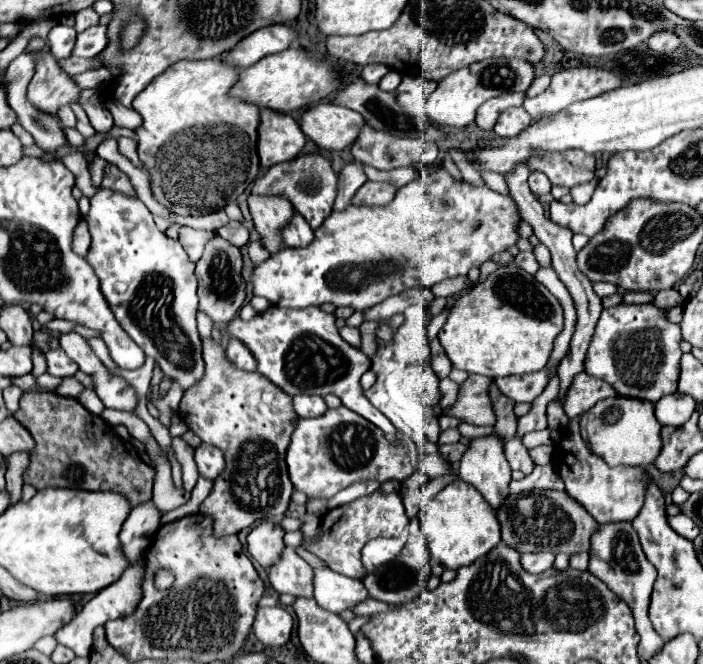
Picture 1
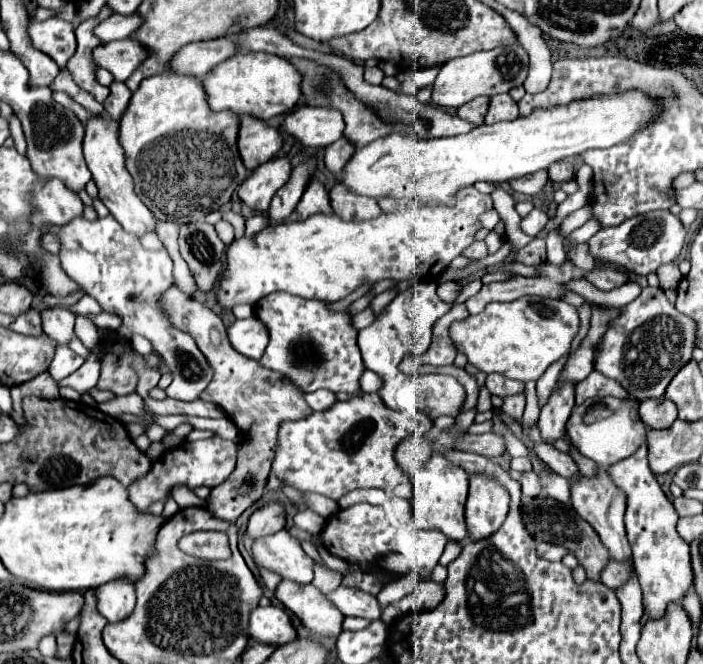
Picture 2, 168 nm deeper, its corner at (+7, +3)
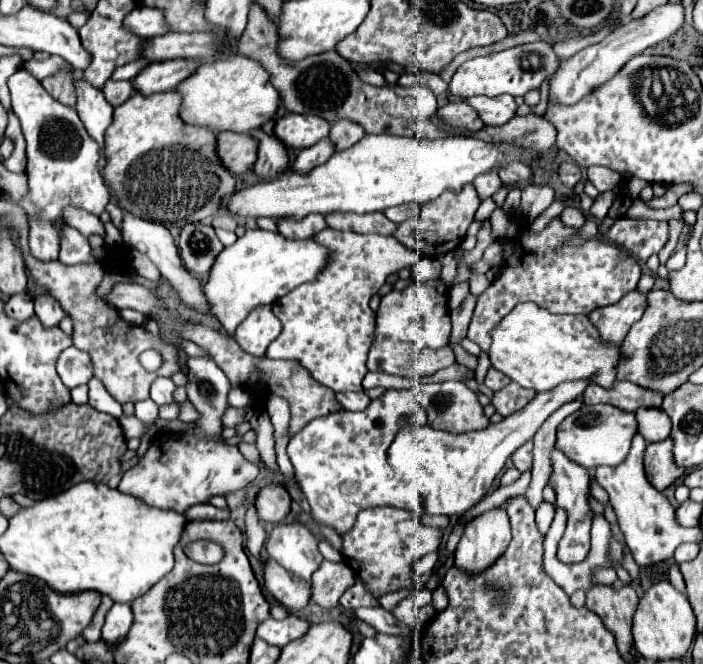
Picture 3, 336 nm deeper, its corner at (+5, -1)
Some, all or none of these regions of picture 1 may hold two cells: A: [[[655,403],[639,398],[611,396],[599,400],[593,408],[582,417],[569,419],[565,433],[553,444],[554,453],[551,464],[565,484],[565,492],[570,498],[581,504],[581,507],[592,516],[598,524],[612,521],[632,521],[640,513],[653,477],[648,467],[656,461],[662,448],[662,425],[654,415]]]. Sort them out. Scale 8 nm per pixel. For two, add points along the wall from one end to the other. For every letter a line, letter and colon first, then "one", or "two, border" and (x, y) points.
A: two, border (581, 417), (578, 422), (580, 435), (592, 451), (612, 466), (626, 464), (647, 468)

